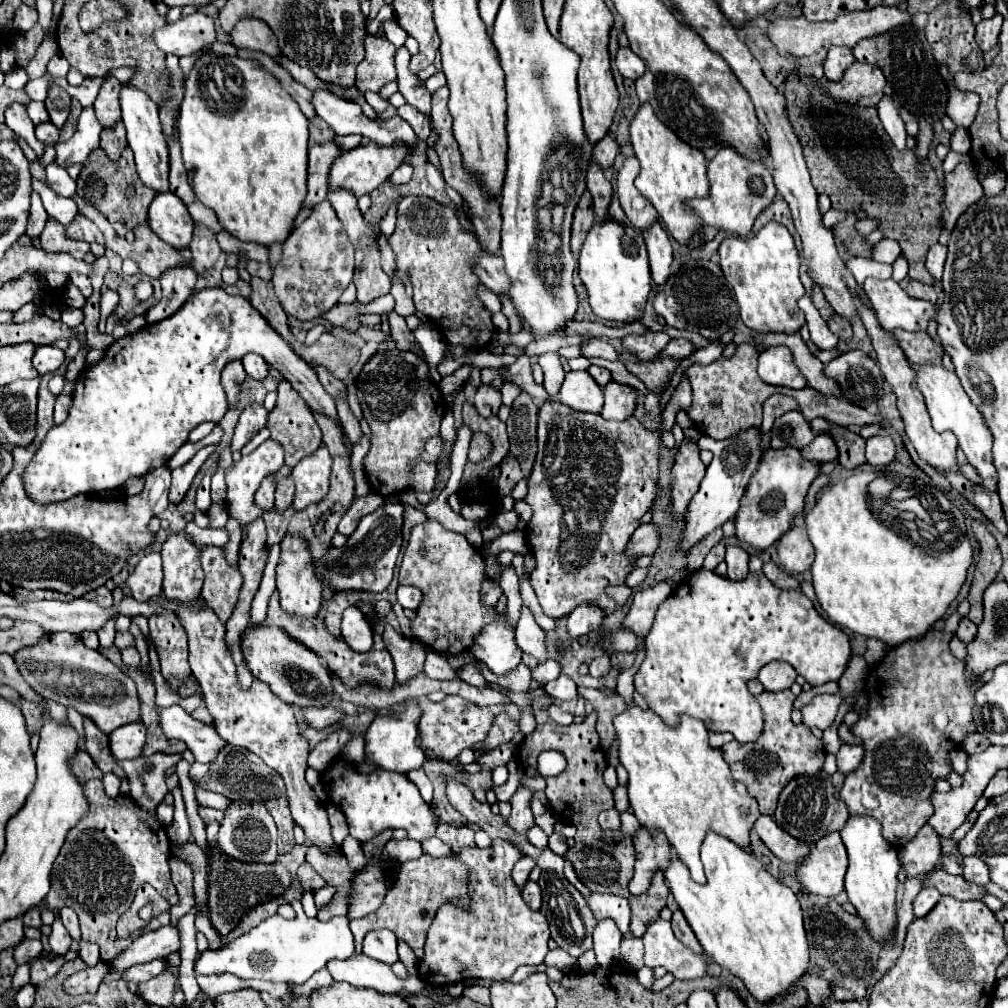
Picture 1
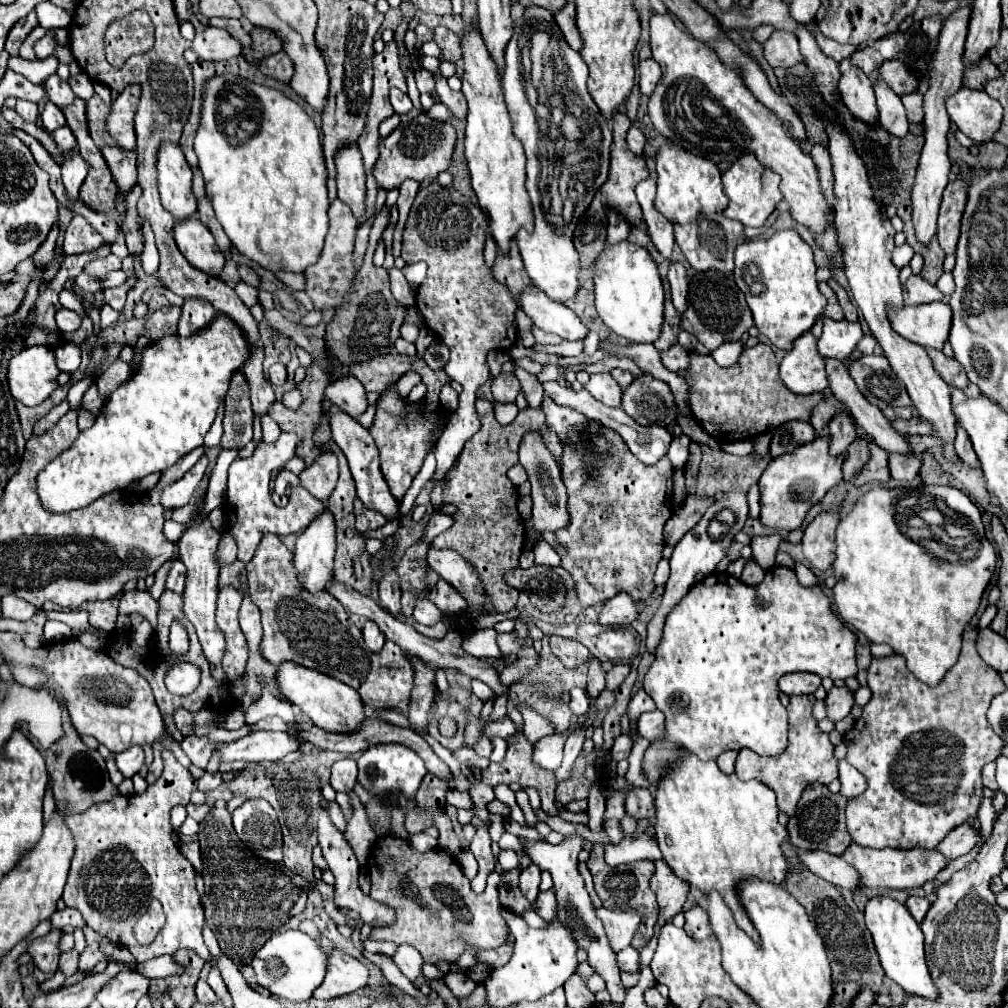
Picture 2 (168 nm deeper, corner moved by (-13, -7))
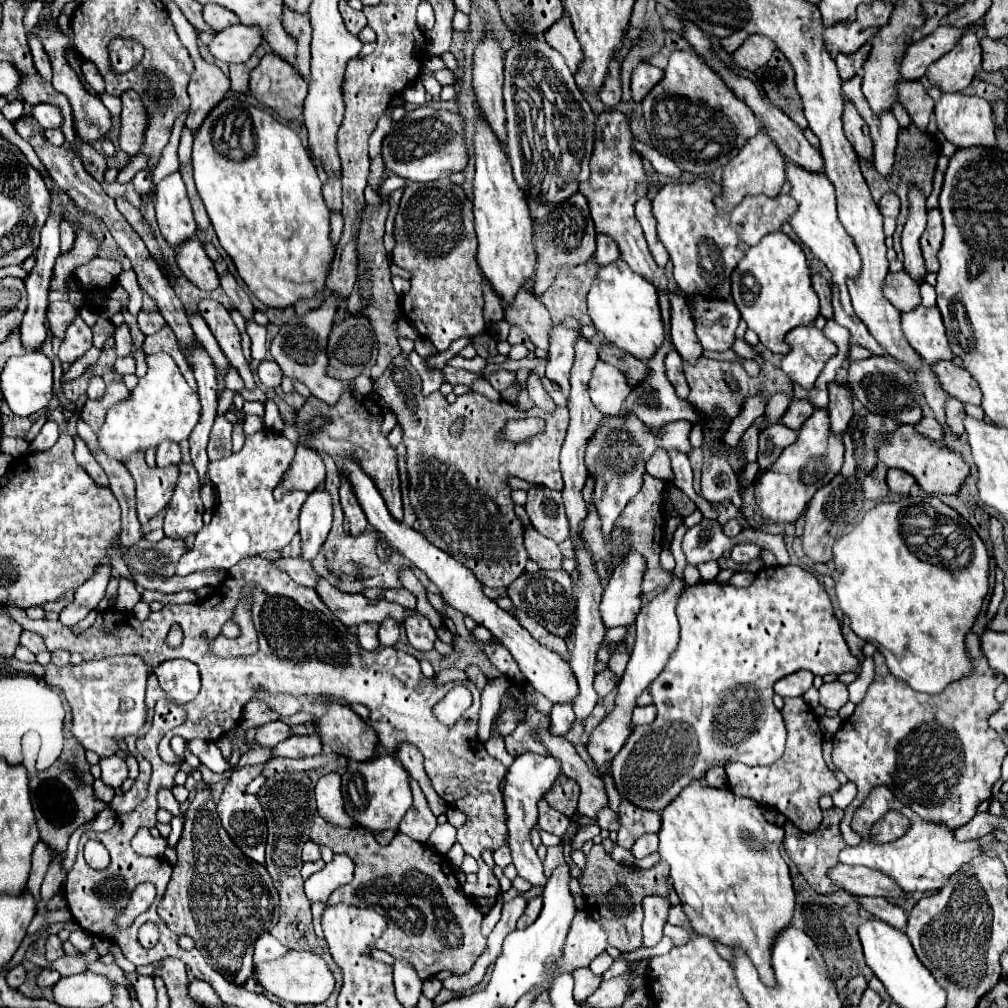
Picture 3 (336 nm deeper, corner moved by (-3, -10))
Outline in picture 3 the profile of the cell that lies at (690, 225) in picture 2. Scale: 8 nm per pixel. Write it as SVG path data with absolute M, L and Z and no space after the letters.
M695 179L691 183L667 183L653 197L653 217L657 219L657 235L665 245L671 261L673 273L679 289L685 295L703 293L715 295L719 299L731 299L731 273L743 257L739 243L757 245L767 233L779 231L779 227L789 219L795 203L789 195L775 199L767 197L747 197L731 215L723 215L713 205L713 197L719 193L719 185L709 179Z

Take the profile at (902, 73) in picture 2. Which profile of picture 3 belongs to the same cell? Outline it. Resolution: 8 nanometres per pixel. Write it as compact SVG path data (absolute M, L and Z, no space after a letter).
M941 25L935 33L927 35L925 39L911 43L899 61L901 79L921 81L927 73L927 67L939 57L943 57L947 51L951 51L951 47L959 41L959 35L963 35L961 29Z

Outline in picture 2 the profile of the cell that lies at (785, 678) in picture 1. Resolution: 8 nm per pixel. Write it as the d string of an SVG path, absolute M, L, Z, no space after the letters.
M785 674L779 680L779 690L787 696L793 694L813 694L821 686L821 678L817 674Z

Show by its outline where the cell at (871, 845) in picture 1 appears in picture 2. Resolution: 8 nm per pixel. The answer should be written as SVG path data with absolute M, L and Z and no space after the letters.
M871 898L865 906L865 924L873 936L875 950L879 954L885 976L897 982L907 994L915 994L927 1000L937 1000L939 992L929 976L923 952L923 932L913 920L909 910L893 898Z

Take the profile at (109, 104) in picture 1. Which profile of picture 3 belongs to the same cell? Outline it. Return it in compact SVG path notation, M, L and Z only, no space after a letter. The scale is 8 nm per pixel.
M125 91L121 95L121 129L119 129L119 147L129 155L137 155L143 143L143 105L135 91Z

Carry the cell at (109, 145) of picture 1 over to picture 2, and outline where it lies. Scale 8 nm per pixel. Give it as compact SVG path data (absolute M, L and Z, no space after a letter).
M101 148L101 154L111 170L111 176L117 188L127 194L137 184L137 152L135 150L121 150L121 148Z

